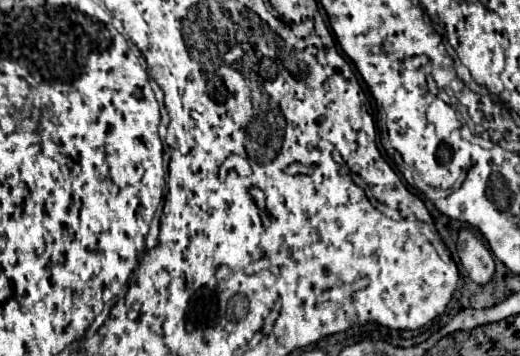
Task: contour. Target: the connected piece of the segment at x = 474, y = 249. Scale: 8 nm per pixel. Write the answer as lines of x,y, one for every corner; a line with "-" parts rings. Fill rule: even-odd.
461,230
459,260
467,270
469,278
477,284
487,284
493,278
495,262
489,248
469,230

